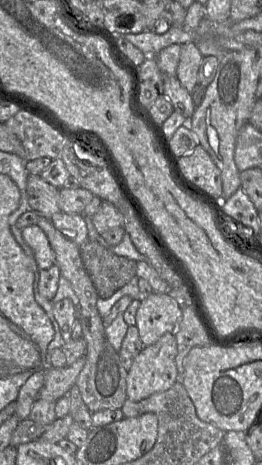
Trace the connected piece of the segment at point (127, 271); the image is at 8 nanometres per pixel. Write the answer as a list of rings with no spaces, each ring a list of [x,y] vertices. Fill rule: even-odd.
[[[88,239],[79,246],[83,265],[90,276],[98,295],[97,309],[104,317],[103,299],[107,299],[128,284],[136,276],[137,262],[119,256],[110,246],[103,246],[96,240]]]

